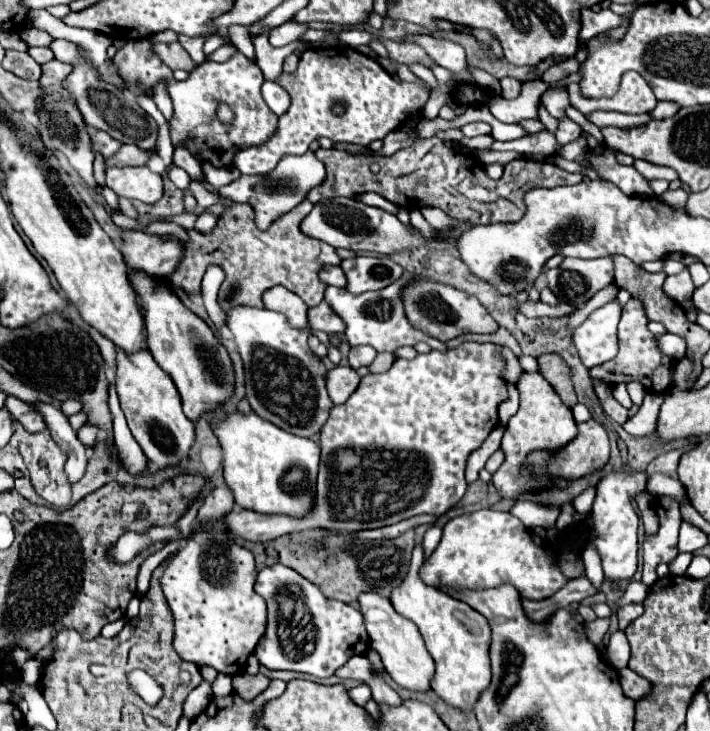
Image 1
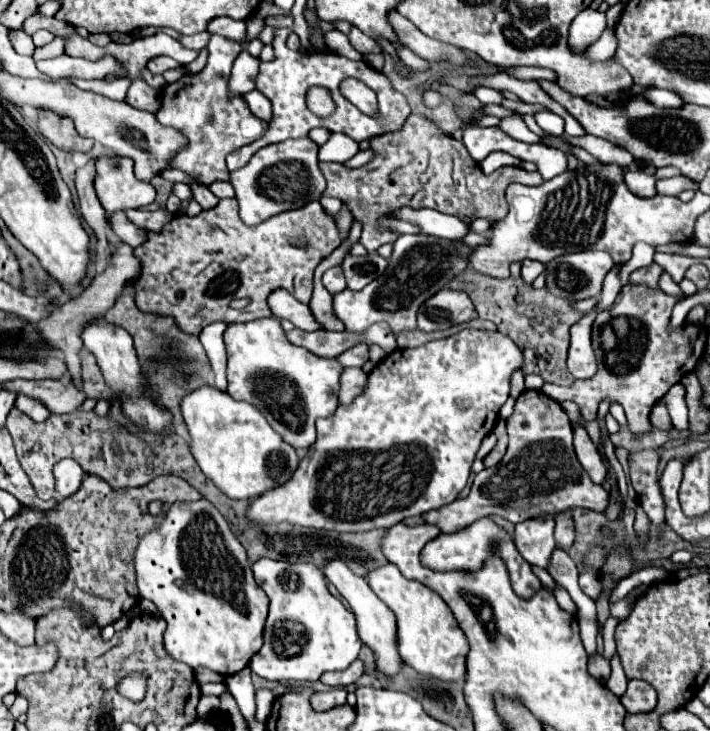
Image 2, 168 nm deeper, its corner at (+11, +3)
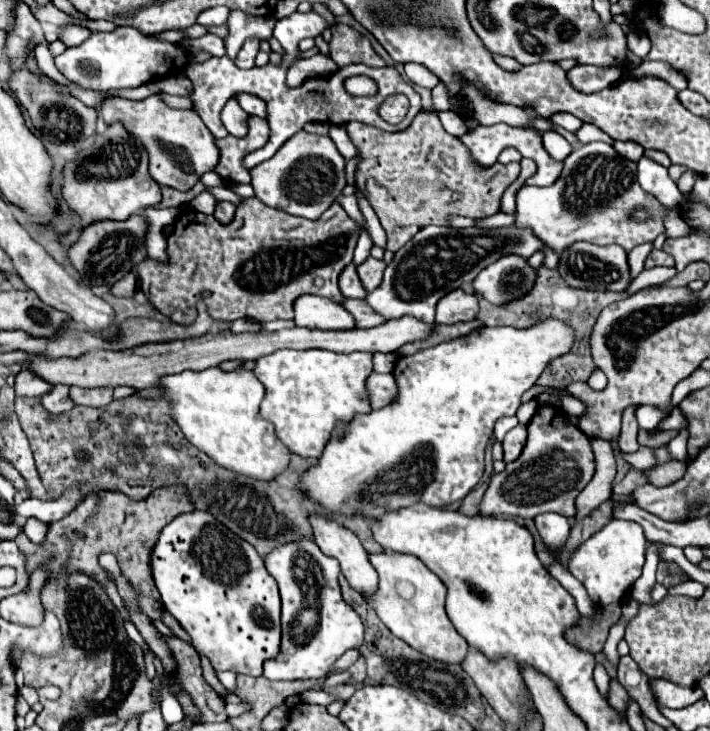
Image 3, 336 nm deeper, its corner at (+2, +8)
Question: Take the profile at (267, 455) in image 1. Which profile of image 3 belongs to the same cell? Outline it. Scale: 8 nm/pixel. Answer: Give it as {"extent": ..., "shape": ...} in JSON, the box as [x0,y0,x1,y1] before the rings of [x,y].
{"extent":[160,368,292,480],"shape":[[[208,368],[204,372],[182,372],[178,376],[164,376],[160,386],[172,398],[172,418],[182,428],[184,436],[216,464],[222,464],[222,468],[230,468],[232,472],[238,472],[238,476],[250,476],[254,480],[274,480],[288,468],[292,452],[278,440],[274,424],[260,418],[264,388],[250,370],[236,368],[232,372],[222,372],[220,368]]]}

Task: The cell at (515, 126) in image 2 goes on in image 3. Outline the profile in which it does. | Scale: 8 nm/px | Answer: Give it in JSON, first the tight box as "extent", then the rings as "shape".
{"extent":[542,130,572,160],"shape":[[[548,130],[548,132],[542,134],[542,138],[544,138],[544,148],[546,148],[546,152],[548,152],[554,160],[566,160],[566,156],[572,152],[570,142],[568,142],[564,136],[560,136],[558,132]]]}

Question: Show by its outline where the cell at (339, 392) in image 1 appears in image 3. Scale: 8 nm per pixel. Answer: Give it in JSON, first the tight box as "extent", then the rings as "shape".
{"extent":[366,372,396,410],"shape":[[[372,372],[372,374],[368,376],[366,388],[368,388],[368,396],[370,396],[370,406],[372,406],[374,410],[378,410],[378,408],[386,406],[386,404],[394,398],[394,392],[396,392],[394,376],[392,376],[392,374]]]}

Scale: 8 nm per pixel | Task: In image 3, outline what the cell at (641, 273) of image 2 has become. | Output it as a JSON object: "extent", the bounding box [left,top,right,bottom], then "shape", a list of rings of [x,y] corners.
{"extent":[646,250,674,268],"shape":[[[652,250],[650,256],[646,258],[646,268],[654,268],[654,266],[674,266],[674,258],[664,250]]]}

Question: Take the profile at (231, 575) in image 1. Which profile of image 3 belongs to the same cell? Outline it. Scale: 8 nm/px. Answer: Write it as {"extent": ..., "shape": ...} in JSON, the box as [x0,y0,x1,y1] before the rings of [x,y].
{"extent":[150,510,280,674],"shape":[[[192,510],[176,516],[158,536],[154,552],[150,552],[150,570],[154,584],[162,596],[164,608],[180,622],[192,638],[198,654],[210,658],[214,670],[232,670],[234,674],[262,674],[262,662],[274,658],[280,646],[280,594],[276,580],[264,568],[252,544],[230,532],[206,510]]]}

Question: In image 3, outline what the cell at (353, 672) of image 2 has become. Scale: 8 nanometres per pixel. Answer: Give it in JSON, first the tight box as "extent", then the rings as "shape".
{"extent":[334,650,360,670],"shape":[[[348,650],[348,652],[336,662],[334,668],[336,668],[336,670],[348,670],[358,658],[360,658],[360,652],[358,652],[358,650]]]}

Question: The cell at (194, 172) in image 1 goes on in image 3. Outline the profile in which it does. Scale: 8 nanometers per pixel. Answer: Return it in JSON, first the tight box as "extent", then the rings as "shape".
{"extent":[214,200,236,224],"shape":[[[220,200],[220,202],[216,202],[214,218],[218,218],[222,224],[226,224],[226,222],[230,222],[230,220],[232,220],[234,210],[236,210],[236,206],[234,206],[232,202],[224,202],[224,200]]]}

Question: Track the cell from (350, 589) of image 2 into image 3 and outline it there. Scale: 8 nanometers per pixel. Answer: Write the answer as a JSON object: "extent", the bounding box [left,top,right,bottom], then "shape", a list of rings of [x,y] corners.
{"extent":[310,516,378,596],"shape":[[[314,516],[310,522],[314,526],[314,542],[326,556],[340,562],[348,584],[362,596],[372,596],[378,590],[378,574],[358,536],[322,516]]]}

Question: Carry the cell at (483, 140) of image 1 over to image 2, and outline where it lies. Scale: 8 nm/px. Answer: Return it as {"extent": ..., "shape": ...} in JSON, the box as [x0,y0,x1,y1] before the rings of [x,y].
{"extent":[319,113,541,251],"shape":[[[411,113],[405,121],[403,133],[391,133],[371,139],[373,159],[359,167],[347,169],[339,163],[319,163],[325,179],[325,195],[339,197],[345,201],[355,219],[363,223],[359,243],[367,251],[377,251],[385,243],[395,243],[400,234],[379,225],[381,217],[393,217],[401,207],[411,209],[435,209],[461,217],[471,223],[477,217],[489,217],[499,221],[507,213],[505,187],[509,183],[539,185],[541,175],[529,173],[519,167],[501,167],[491,175],[483,175],[481,167],[469,157],[465,145],[445,135],[431,119],[421,113]]]}

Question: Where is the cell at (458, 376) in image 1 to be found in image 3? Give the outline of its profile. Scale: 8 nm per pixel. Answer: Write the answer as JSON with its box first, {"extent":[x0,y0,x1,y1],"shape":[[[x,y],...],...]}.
{"extent":[298,320,574,520],"shape":[[[544,320],[524,330],[480,326],[466,336],[442,342],[434,348],[420,350],[412,356],[398,356],[392,372],[398,386],[394,400],[380,410],[354,416],[354,420],[346,422],[342,436],[334,432],[318,462],[302,474],[298,492],[324,510],[346,516],[362,514],[374,520],[416,502],[438,508],[460,502],[482,478],[484,450],[494,434],[496,420],[516,414],[522,394],[536,384],[550,360],[570,350],[572,340],[574,334],[566,324],[560,320]]]}

